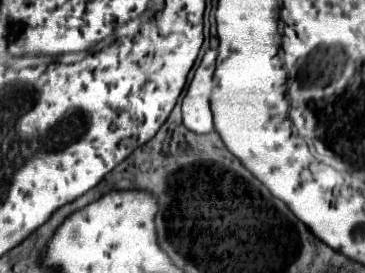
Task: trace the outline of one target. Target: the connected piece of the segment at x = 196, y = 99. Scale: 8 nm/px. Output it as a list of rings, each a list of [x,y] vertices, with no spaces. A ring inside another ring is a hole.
[[[206,51],[182,101],[184,125],[194,133],[210,133],[214,129],[208,101],[214,81],[214,69],[216,69],[216,51]]]

